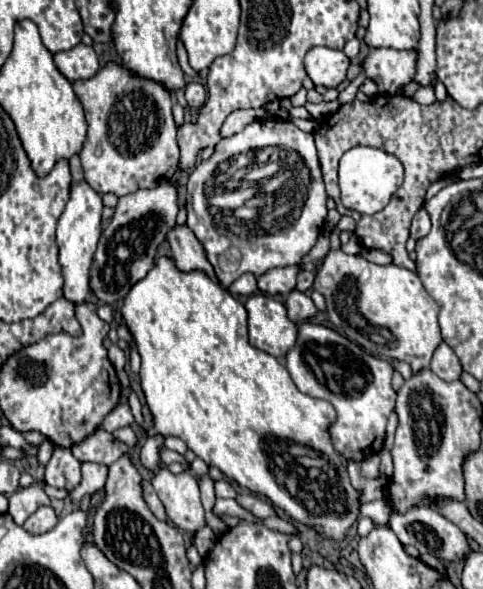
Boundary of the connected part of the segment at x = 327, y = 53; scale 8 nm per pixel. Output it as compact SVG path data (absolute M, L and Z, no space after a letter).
M315 46L305 54L305 70L315 86L337 88L345 80L349 58L343 50L333 50L327 46Z

